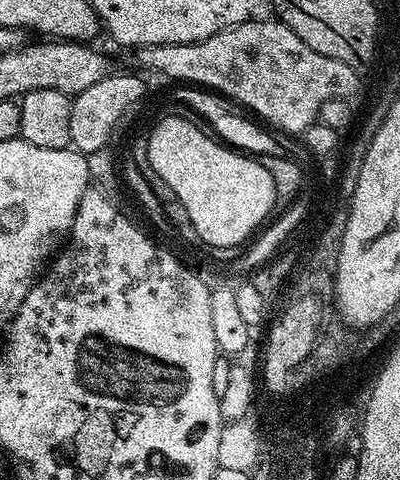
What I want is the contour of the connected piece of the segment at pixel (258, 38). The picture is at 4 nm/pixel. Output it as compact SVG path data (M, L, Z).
M247 18L242 24L225 28L208 38L204 38L200 42L192 42L191 44L148 44L145 48L137 49L138 64L142 68L147 68L150 72L155 72L158 76L167 76L170 80L180 80L176 82L185 82L190 86L201 86L203 89L209 90L214 94L221 94L220 92L223 92L224 95L231 96L234 100L239 100L244 107L251 108L255 112L253 115L259 121L265 122L267 125L275 124L276 127L283 128L286 132L302 134L310 124L317 121L318 111L320 110L320 106L324 106L324 102L354 98L354 95L358 92L358 76L360 76L360 72L359 69L348 66L344 62L336 62L336 58L328 58L324 54L316 54L316 50L312 50L312 46L300 42L300 38L296 38L296 34L292 34L292 30L288 30L288 26L284 26L277 18L269 19L254 20L254 18Z

